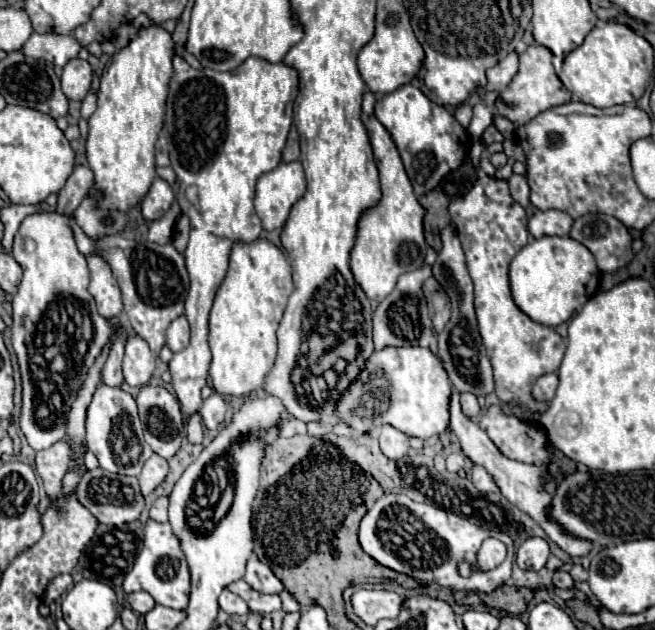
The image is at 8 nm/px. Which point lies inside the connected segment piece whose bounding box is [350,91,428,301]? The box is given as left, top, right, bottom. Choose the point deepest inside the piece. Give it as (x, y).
(389, 241)

